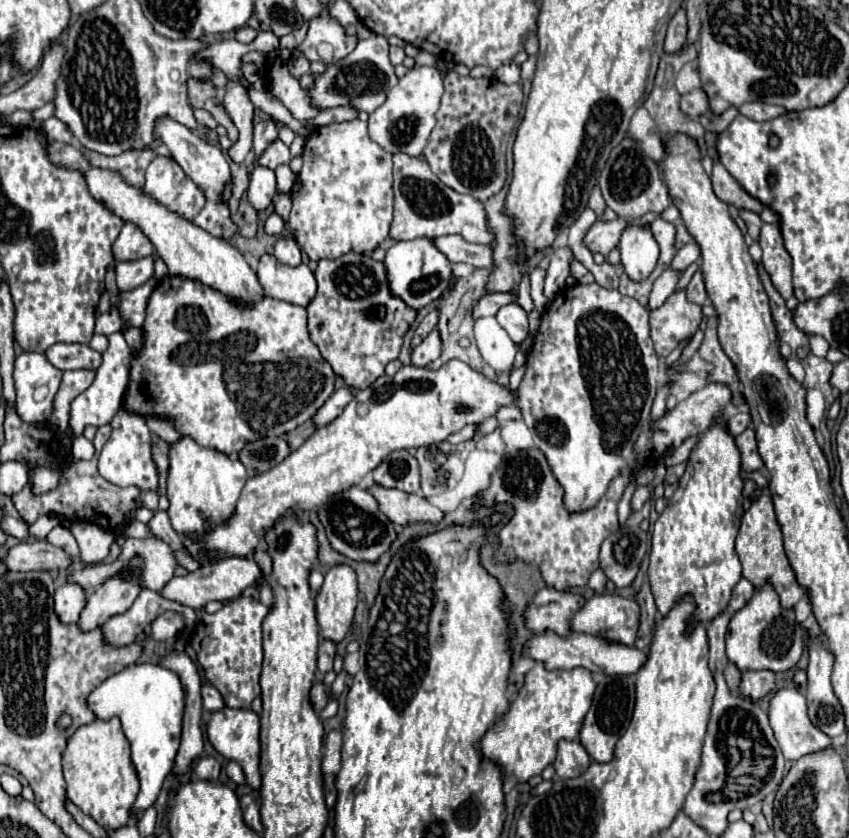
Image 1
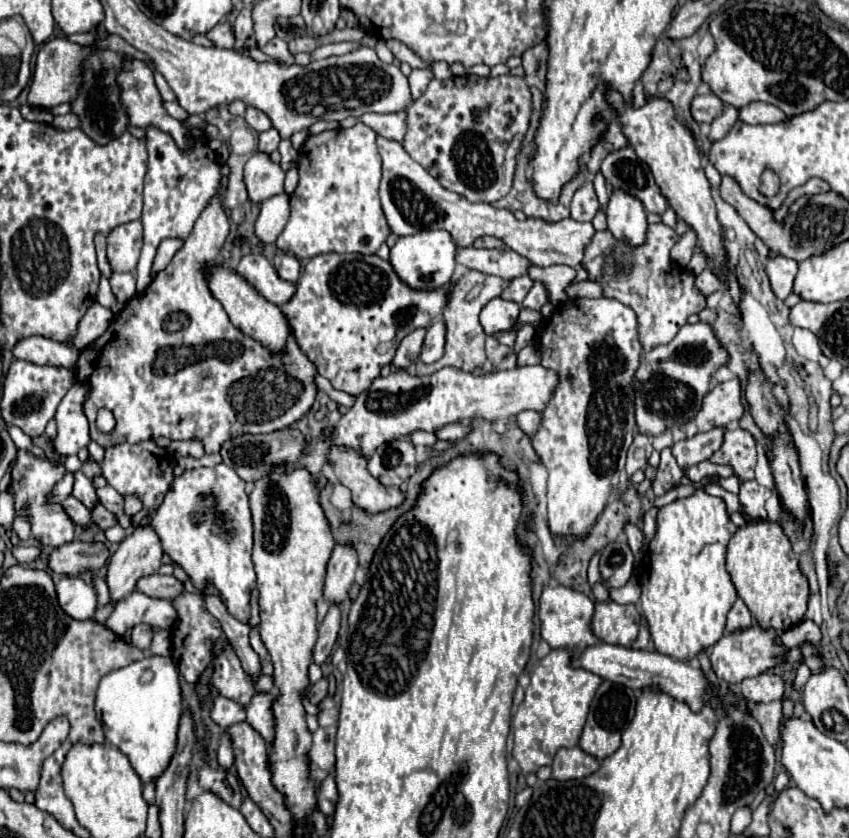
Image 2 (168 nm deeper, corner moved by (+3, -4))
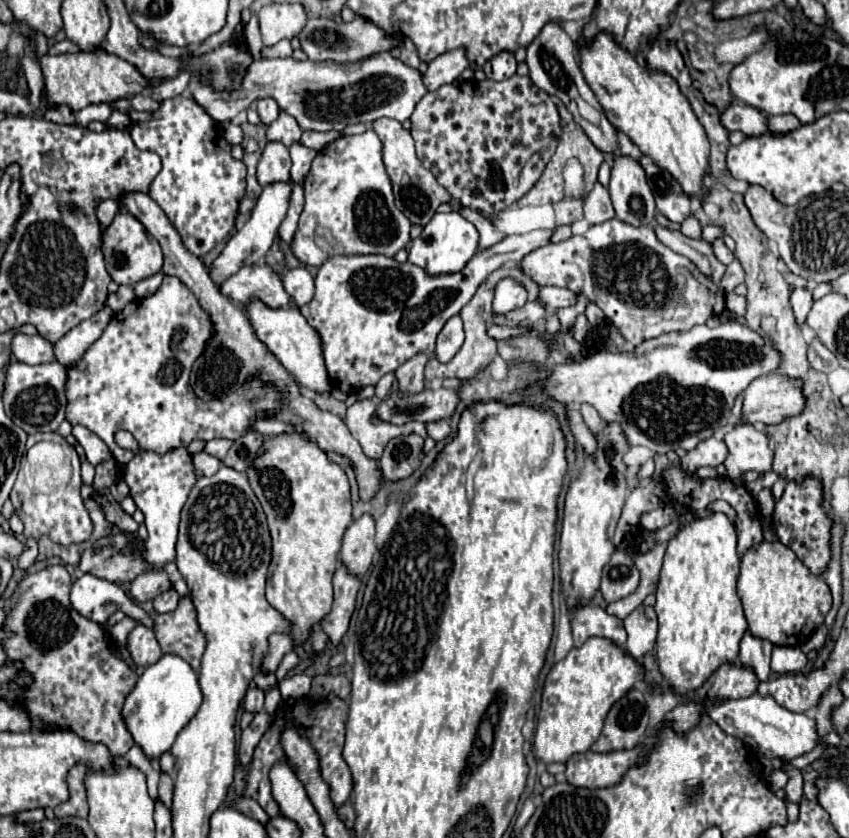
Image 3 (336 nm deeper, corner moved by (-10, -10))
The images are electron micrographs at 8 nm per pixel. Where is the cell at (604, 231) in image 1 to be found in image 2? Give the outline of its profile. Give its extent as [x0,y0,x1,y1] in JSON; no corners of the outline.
[376,136,594,268]

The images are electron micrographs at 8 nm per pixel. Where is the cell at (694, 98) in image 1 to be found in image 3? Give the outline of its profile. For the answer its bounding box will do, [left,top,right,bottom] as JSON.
[719,102,767,136]

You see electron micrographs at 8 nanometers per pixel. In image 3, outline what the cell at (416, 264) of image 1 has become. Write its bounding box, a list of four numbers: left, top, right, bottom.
[409,212,479,276]

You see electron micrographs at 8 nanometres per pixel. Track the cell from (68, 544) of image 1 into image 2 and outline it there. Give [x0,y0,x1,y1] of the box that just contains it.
[8,452,76,548]

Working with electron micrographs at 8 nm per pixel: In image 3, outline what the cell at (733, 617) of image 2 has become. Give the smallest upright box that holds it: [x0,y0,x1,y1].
[739,630,773,680]

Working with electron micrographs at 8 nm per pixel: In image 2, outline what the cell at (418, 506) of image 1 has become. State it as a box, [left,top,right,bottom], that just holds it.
[330,448,404,514]

